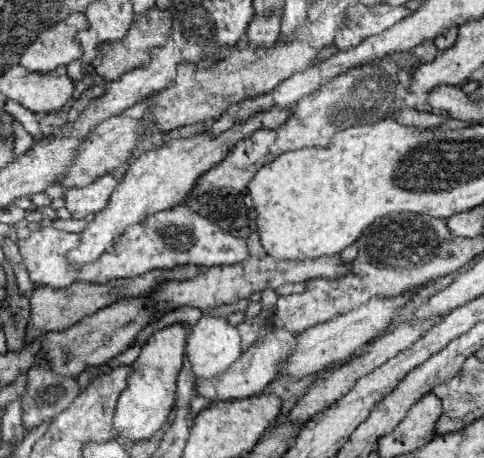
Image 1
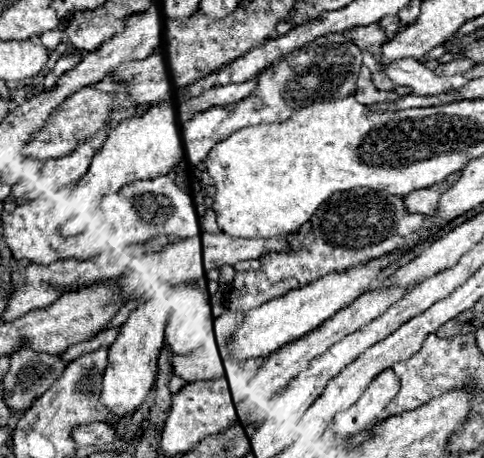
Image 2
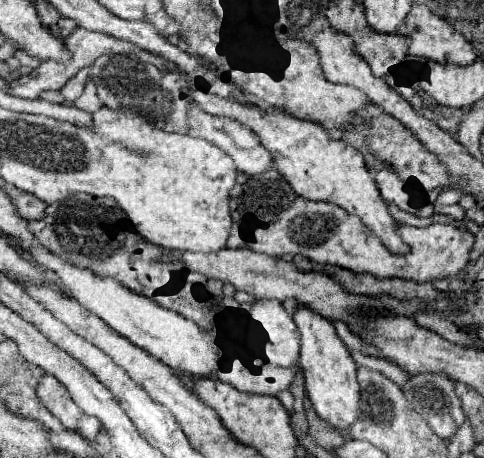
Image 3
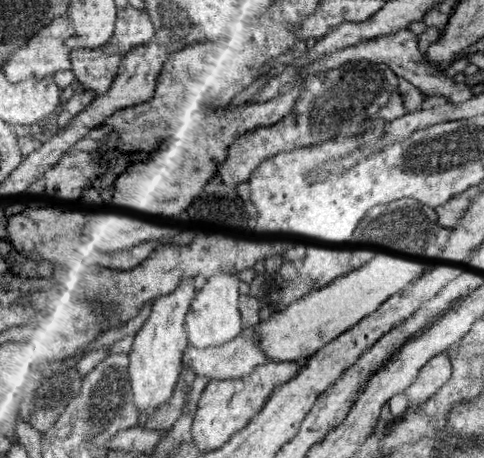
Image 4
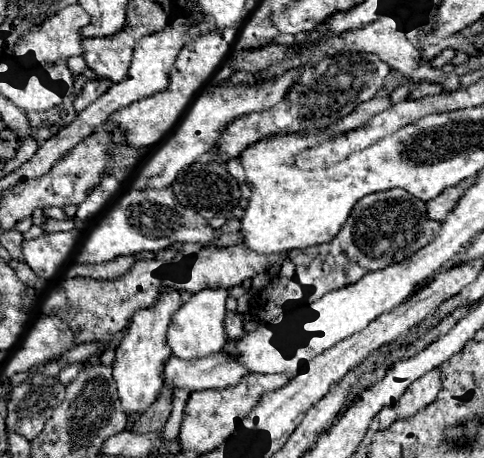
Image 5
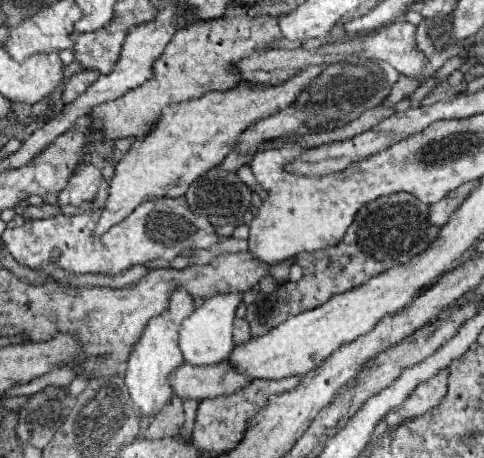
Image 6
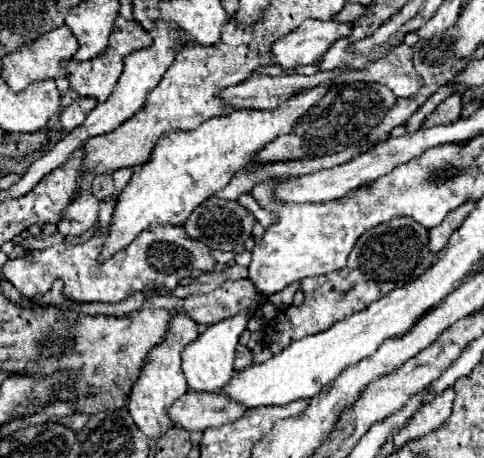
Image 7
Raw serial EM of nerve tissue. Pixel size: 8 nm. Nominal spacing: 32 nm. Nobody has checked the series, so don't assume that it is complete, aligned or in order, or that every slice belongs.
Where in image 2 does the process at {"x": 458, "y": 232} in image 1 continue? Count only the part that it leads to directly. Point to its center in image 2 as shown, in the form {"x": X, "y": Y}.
{"x": 425, "y": 202}

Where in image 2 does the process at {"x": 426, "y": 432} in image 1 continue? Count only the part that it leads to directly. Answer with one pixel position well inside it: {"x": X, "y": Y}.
{"x": 381, "y": 393}

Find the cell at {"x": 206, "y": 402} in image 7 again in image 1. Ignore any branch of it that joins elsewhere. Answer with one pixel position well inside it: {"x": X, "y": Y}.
{"x": 259, "y": 366}

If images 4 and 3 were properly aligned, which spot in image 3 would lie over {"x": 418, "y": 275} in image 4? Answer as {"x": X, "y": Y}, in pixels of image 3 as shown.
{"x": 69, "y": 296}

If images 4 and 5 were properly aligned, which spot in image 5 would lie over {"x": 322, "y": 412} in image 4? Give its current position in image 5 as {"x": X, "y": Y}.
{"x": 312, "y": 423}

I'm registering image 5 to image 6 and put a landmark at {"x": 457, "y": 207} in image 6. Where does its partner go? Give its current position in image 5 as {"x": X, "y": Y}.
{"x": 452, "y": 204}

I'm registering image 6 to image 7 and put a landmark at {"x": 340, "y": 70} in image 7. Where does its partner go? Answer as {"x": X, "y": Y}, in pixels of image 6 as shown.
{"x": 343, "y": 46}

